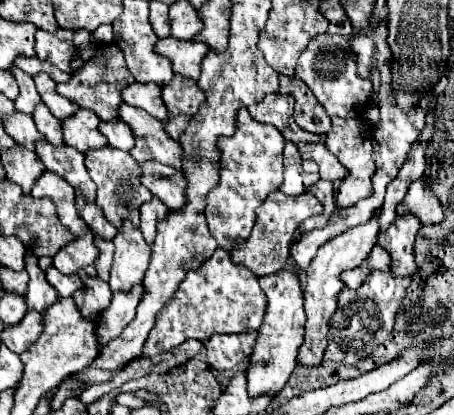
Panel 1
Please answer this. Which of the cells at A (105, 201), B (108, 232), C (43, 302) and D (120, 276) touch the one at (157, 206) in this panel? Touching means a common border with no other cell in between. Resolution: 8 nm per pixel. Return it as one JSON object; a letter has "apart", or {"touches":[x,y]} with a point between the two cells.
{"A":{"touches":[139,210]},"B":"apart","C":"apart","D":{"touches":[143,236]}}

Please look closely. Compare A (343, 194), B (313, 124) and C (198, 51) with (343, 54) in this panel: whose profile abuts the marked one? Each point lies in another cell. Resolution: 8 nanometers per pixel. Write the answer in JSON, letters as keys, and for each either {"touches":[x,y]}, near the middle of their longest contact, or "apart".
{"A":{"touches":[346,117]},"B":{"touches":[313,95]},"C":"apart"}

